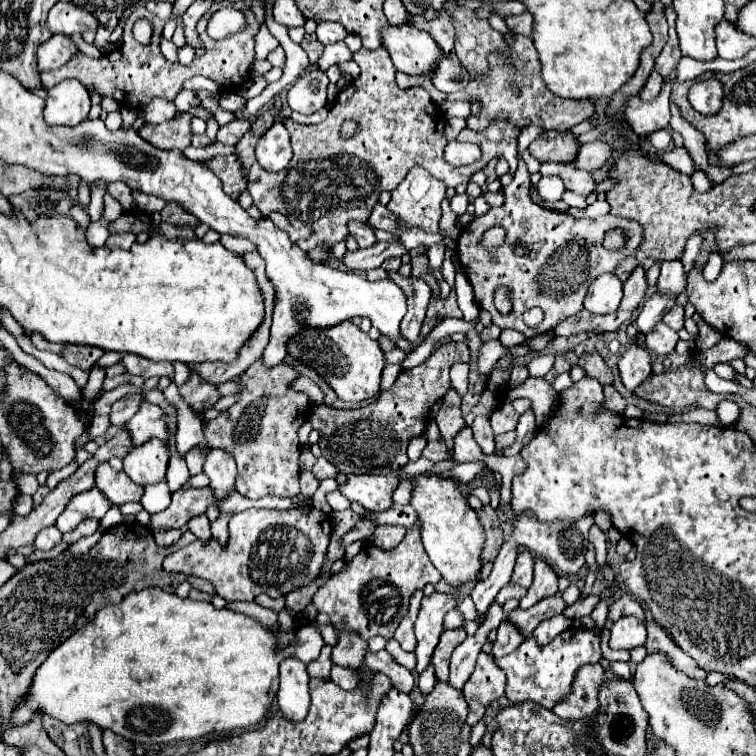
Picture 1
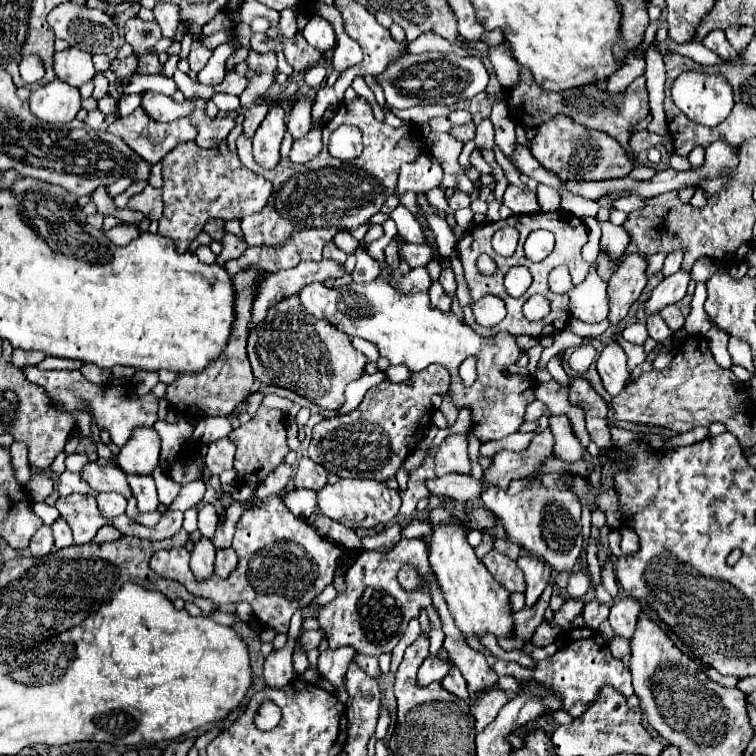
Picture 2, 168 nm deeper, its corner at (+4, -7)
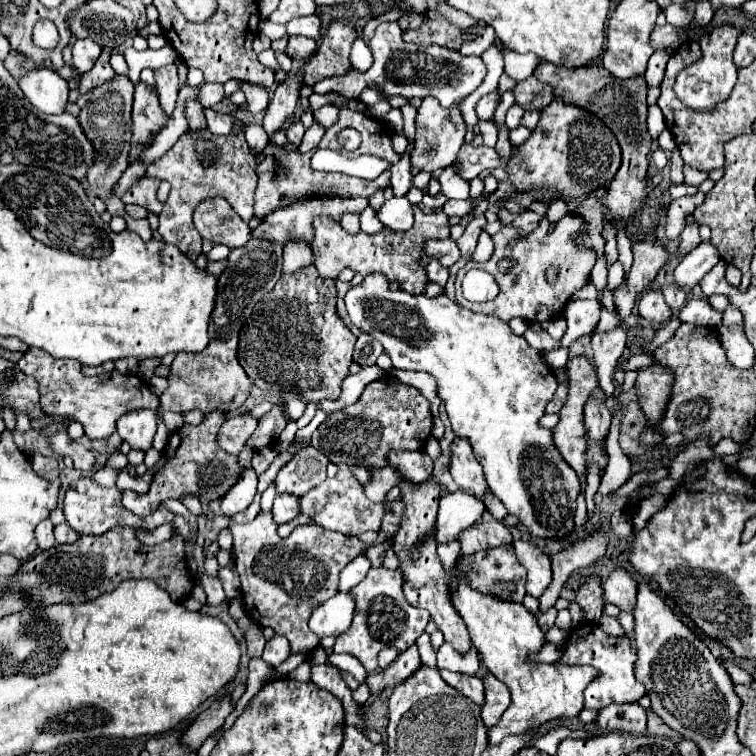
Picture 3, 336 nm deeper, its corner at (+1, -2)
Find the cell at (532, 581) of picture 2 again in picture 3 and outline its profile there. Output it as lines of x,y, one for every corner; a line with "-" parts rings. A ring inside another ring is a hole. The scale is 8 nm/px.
514,541
512,543
518,555
518,561
526,567
528,571
528,581
526,581
526,593
532,597
540,597
544,589
552,581
552,571
550,571
550,557
534,543
530,541

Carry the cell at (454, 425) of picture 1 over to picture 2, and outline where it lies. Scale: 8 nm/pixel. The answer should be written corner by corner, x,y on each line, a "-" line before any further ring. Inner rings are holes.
465,434
447,436
435,454
435,476
445,476
451,472
459,472
459,474
471,472

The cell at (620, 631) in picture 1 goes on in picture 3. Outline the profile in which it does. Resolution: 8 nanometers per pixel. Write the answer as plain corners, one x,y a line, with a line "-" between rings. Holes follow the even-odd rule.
618,567
604,581
604,601
618,605
622,611
632,611
636,605
638,581
624,569

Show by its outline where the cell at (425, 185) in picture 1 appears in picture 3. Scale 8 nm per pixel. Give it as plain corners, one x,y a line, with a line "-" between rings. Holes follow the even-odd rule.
428,95
424,97
422,105
418,107
418,115
416,115
416,149
410,155
410,163
412,167
418,167
422,171
436,171
442,169
446,165
452,165
456,159
456,151
460,151
462,143
464,143
464,135
466,135
466,123
462,119
460,113
460,105
454,103
452,107
442,107
438,103
436,97

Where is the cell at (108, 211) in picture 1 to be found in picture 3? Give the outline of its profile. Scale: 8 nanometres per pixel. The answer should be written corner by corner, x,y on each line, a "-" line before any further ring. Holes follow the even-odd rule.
210,129
188,131
172,145
166,155
148,165
146,175
164,179
172,185
168,201
164,203
164,209
160,213
158,233
166,243
178,247
192,261
196,261
202,247
202,237
198,237
198,231
192,223
192,213
198,203
210,197
224,197
242,217
242,221
248,223
254,217
252,199
258,185
256,159
244,139
244,133
232,133
224,137
214,135

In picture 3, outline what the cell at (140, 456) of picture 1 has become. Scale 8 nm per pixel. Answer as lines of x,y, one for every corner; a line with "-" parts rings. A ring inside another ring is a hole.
140,409
128,411
116,421
116,433
130,443
132,449
148,451
152,447
152,439
156,433
156,411

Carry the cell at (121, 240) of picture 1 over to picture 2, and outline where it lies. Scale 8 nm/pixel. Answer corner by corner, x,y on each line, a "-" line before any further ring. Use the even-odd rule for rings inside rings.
127,224
127,226
115,226
115,228
107,230
105,236
107,236
115,246
125,246
125,244
129,244
131,240
135,240
135,238
139,236
139,232
137,232
137,226

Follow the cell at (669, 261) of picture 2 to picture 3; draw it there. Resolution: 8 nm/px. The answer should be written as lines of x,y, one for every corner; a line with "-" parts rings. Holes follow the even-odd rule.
690,223
690,225
686,225
686,229
682,231
682,243
680,243
680,251
682,251
682,255
688,253
690,249
694,249
694,247
700,243
698,227
700,227
700,223

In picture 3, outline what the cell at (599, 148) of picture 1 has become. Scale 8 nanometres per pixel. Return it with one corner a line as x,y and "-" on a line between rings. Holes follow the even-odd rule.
650,105
648,107
648,129
650,129
650,135
654,139
658,139
658,135
664,131
664,117
662,117
662,111
658,105

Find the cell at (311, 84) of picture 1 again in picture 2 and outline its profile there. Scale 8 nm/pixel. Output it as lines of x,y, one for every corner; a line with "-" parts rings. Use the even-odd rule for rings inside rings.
299,96
291,110
289,110
289,120
287,120
287,130
293,134
293,138
303,138
309,128
311,128
311,106
313,98
309,96

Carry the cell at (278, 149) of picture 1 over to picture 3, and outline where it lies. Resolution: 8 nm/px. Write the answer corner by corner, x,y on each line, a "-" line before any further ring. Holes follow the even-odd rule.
302,71
290,73
286,75
286,79
282,83
278,83
278,87
274,89
274,95
270,99
270,105
266,109
264,115
264,129
266,133
274,133
280,129
280,125
292,117
296,105
298,105
298,97
300,97
300,87
302,87

